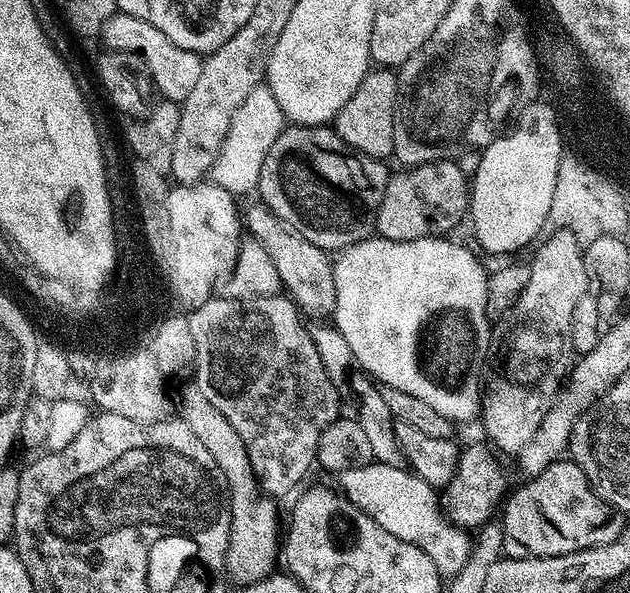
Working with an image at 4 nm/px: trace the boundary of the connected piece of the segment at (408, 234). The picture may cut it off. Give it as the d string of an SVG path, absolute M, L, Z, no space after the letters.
M456 160L448 161L432 161L426 165L415 165L412 167L402 168L400 171L394 172L387 183L387 191L383 191L383 203L379 203L379 211L377 212L377 223L375 233L378 237L386 237L389 241L414 241L415 239L423 239L424 237L445 237L457 224L462 220L466 220L469 212L469 199L471 196L471 181L470 178L461 170L460 164Z

